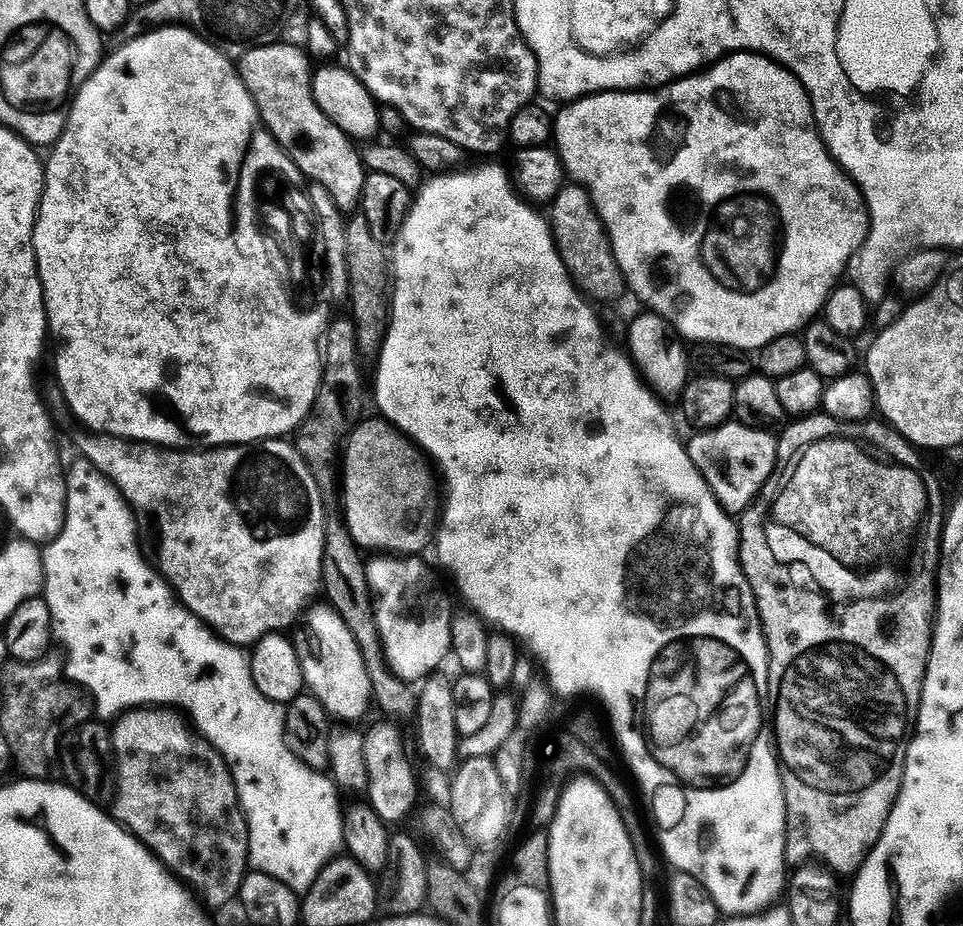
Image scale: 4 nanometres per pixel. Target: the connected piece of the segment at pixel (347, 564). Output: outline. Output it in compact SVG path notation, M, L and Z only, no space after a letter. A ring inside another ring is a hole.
M328 521L325 523L324 582L322 585L325 597L328 596L329 605L346 622L347 628L351 630L355 641L358 642L359 650L362 652L362 658L366 665L366 672L370 675L373 701L377 709L380 708L386 715L396 720L411 719L417 711L417 691L397 676L388 666L380 642L380 632L377 630L375 603L368 584L367 565L361 549L350 538L348 528L342 522L340 523L340 532L346 532L344 533L344 540L340 540L340 544L332 544L332 526Z

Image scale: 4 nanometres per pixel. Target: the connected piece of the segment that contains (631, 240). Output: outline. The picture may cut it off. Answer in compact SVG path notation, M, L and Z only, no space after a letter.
M729 52L703 70L658 88L590 92L567 101L561 108L564 109L555 113L551 121L551 139L556 153L564 163L565 173L591 194L592 204L608 231L612 253L620 264L627 291L632 291L645 309L664 315L685 341L761 350L780 335L799 333L809 320L821 315L826 298L845 275L852 255L866 238L868 208L856 183L828 153L816 128L810 98L791 70L760 52Z

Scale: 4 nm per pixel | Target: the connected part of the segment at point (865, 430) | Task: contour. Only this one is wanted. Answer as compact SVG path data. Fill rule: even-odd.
M822 410L812 412L808 416L797 416L789 419L779 429L776 436L776 462L781 469L791 469L796 463L796 457L809 448L814 442L823 440L825 436L838 436L845 438L859 438L870 445L877 453L883 454L889 461L904 464L908 468L919 469L921 453L907 440L898 430L894 430L891 424L880 418L869 418L867 420L839 420ZM873 444L873 446L871 445ZM885 452L885 453L884 453Z

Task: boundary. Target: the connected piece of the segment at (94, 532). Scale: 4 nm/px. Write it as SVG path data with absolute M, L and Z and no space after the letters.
M76 458L76 461L72 465L67 465L66 475L64 477L66 482L66 506L64 507L64 521L62 522L62 530L57 534L57 536L52 537L51 540L47 541L42 548L42 559L44 562L44 586L42 589L42 599L46 602L46 606L50 610L50 618L52 619L52 635L57 641L62 640L64 642L66 655L64 656L64 675L73 684L80 685L89 696L92 697L94 701L94 712L97 717L108 718L104 716L109 716L109 718L115 718L128 711L129 708L142 708L145 706L167 706L173 710L179 710L187 719L190 721L191 727L195 731L199 732L209 744L212 744L218 751L220 755L228 761L232 769L232 781L236 784L236 798L242 811L244 811L244 820L248 824L248 863L253 869L264 871L280 882L284 882L290 890L296 892L297 894L303 894L308 891L310 885L314 882L314 878L318 878L318 874L322 870L322 866L326 866L326 862L331 860L333 856L337 855L341 851L342 841L344 839L344 812L342 811L342 804L340 808L340 796L341 793L338 791L336 784L333 781L331 775L325 774L323 776L323 771L320 768L311 768L306 766L306 762L299 760L294 754L294 750L290 750L288 745L288 739L284 737L284 710L285 705L280 704L276 700L271 700L266 698L266 694L262 694L262 690L258 690L258 686L254 686L254 674L250 670L250 656L243 647L234 645L229 642L229 640L223 640L221 636L216 635L211 628L208 627L204 621L199 620L186 605L180 602L179 596L173 592L172 587L168 584L168 581L160 575L159 571L151 563L148 564L144 561L144 556L140 553L140 544L136 541L136 520L137 517L134 515L133 509L130 507L127 500L124 499L119 490L112 485L110 481L99 470L95 468L88 460L83 458Z

